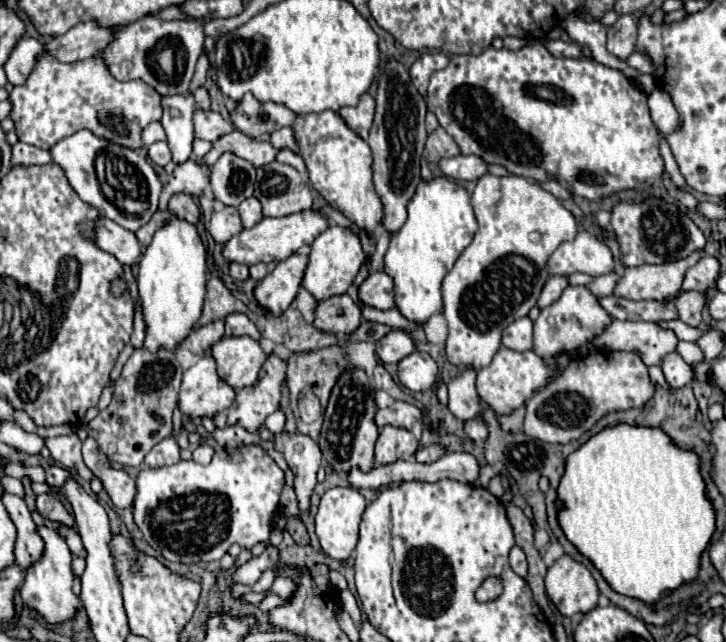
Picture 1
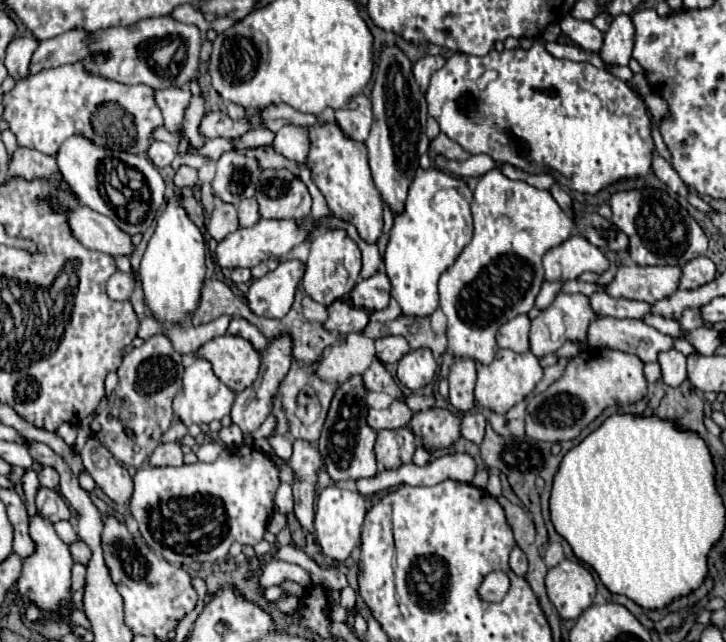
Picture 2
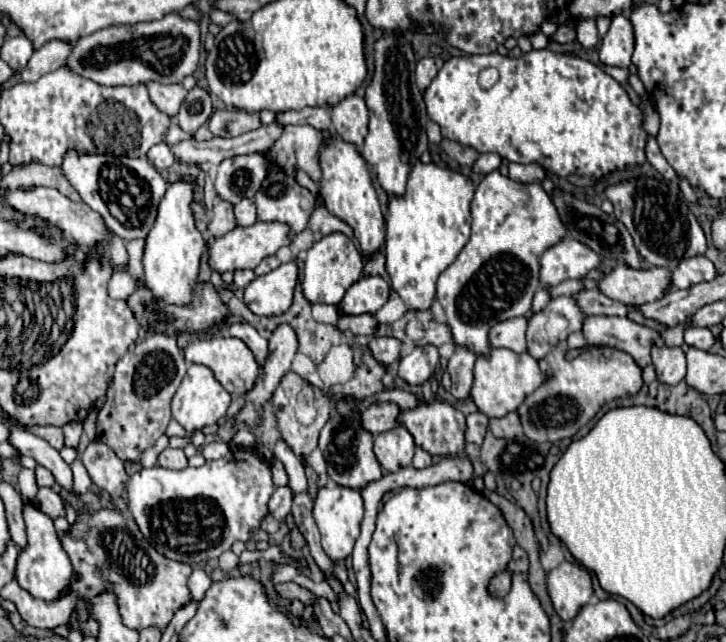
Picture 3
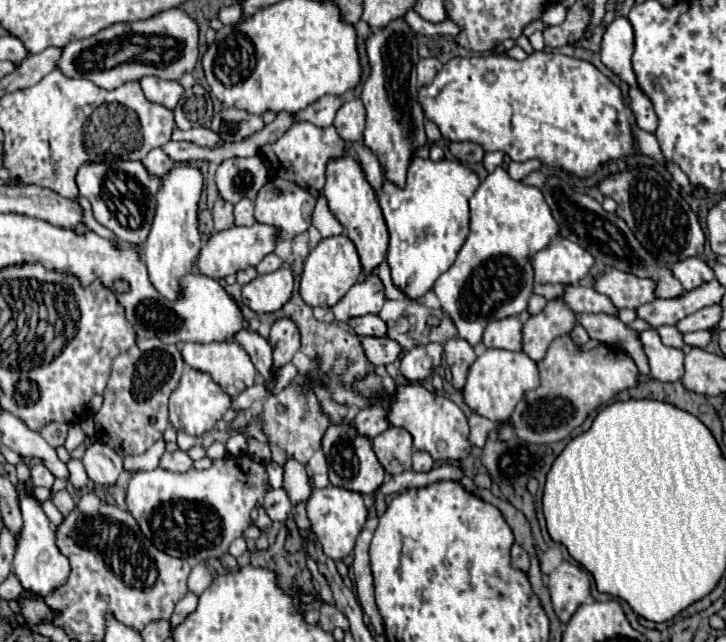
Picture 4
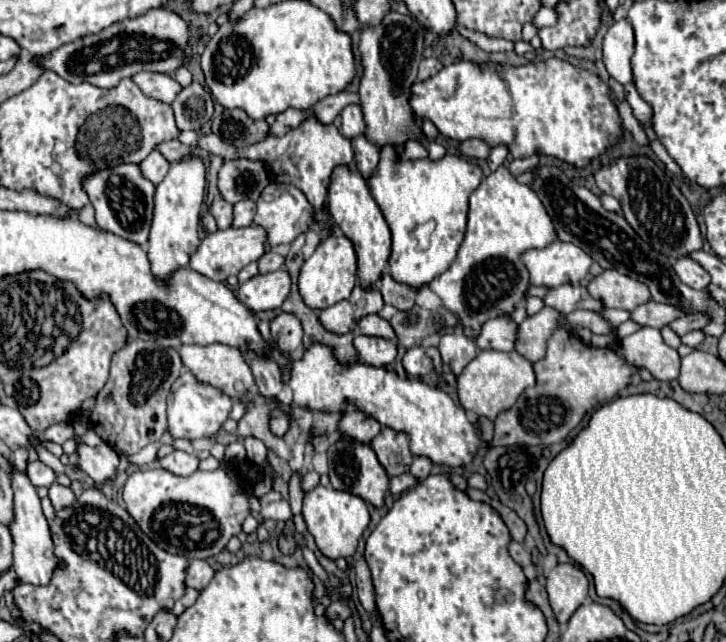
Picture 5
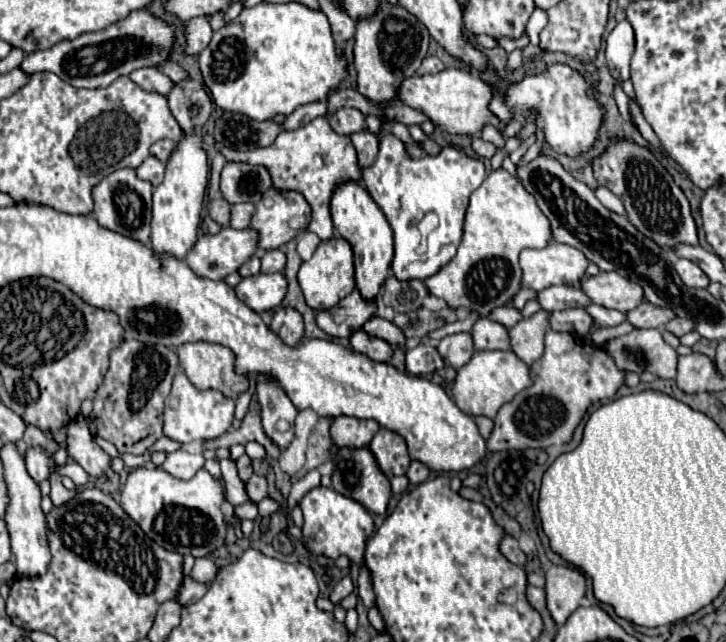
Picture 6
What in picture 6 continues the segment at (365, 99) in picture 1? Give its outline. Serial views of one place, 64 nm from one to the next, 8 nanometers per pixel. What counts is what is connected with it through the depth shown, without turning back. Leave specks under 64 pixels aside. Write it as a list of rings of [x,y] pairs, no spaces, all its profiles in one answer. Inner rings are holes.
[[[340,108],[328,116],[328,122],[336,134],[354,134],[364,128],[364,114],[354,108]]]

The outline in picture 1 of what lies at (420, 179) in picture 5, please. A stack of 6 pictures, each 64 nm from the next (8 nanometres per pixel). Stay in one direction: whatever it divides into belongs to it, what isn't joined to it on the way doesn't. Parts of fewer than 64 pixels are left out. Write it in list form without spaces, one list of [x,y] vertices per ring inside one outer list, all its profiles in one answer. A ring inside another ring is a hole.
[[[446,176],[420,180],[412,200],[408,202],[408,218],[398,232],[392,234],[384,256],[384,270],[394,280],[394,298],[400,314],[412,322],[426,322],[442,310],[440,282],[454,266],[462,250],[472,242],[476,218],[470,206],[470,194]]]

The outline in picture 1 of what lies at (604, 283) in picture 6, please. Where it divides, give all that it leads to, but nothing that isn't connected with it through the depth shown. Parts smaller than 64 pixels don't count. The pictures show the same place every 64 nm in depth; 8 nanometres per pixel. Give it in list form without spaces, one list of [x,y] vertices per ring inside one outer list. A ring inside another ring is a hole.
[[[694,252],[684,260],[676,260],[672,264],[642,264],[636,268],[624,268],[620,276],[614,296],[622,296],[628,300],[666,300],[668,296],[676,296],[682,288],[684,272],[696,264],[704,252]]]

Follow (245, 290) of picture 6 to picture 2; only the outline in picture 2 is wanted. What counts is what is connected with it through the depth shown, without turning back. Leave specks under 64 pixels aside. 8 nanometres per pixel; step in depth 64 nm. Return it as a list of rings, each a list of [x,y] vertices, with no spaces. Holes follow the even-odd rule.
[[[298,260],[280,262],[276,270],[252,282],[246,300],[254,314],[266,318],[282,318],[296,294],[296,286],[304,274],[304,266]]]

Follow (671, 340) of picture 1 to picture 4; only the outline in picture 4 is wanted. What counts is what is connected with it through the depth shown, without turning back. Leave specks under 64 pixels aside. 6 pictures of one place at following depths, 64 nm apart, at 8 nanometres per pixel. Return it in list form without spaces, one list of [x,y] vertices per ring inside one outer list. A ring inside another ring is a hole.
[[[576,314],[576,322],[586,328],[590,338],[596,338],[608,346],[616,346],[626,350],[634,360],[642,376],[648,376],[648,360],[644,352],[640,352],[640,340],[636,340],[638,332],[632,332],[626,328],[624,322],[620,322],[616,316],[610,314]]]

